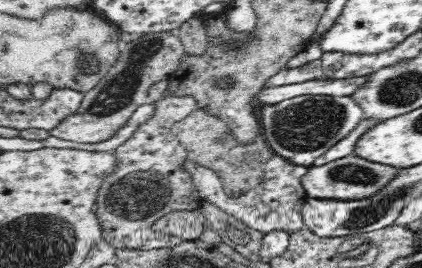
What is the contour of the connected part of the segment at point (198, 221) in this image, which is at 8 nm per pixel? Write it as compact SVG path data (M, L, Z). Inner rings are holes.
M177 210L156 220L155 227L169 236L179 236L185 241L195 241L204 229L204 218L201 210Z

